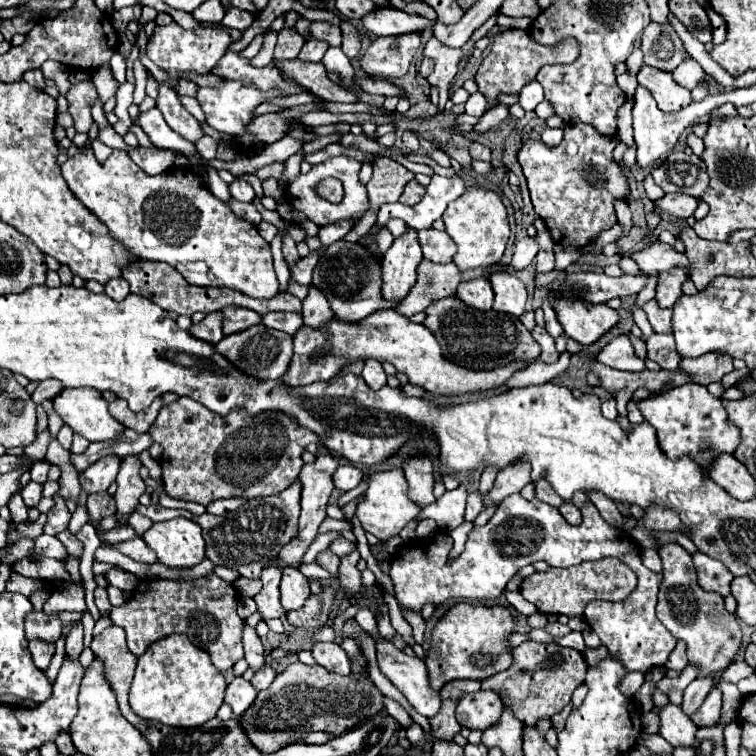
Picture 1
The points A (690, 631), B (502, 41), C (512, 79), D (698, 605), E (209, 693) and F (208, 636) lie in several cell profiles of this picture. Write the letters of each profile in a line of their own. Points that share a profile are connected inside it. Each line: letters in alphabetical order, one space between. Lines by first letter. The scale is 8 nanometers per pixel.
A D
B C
E
F

